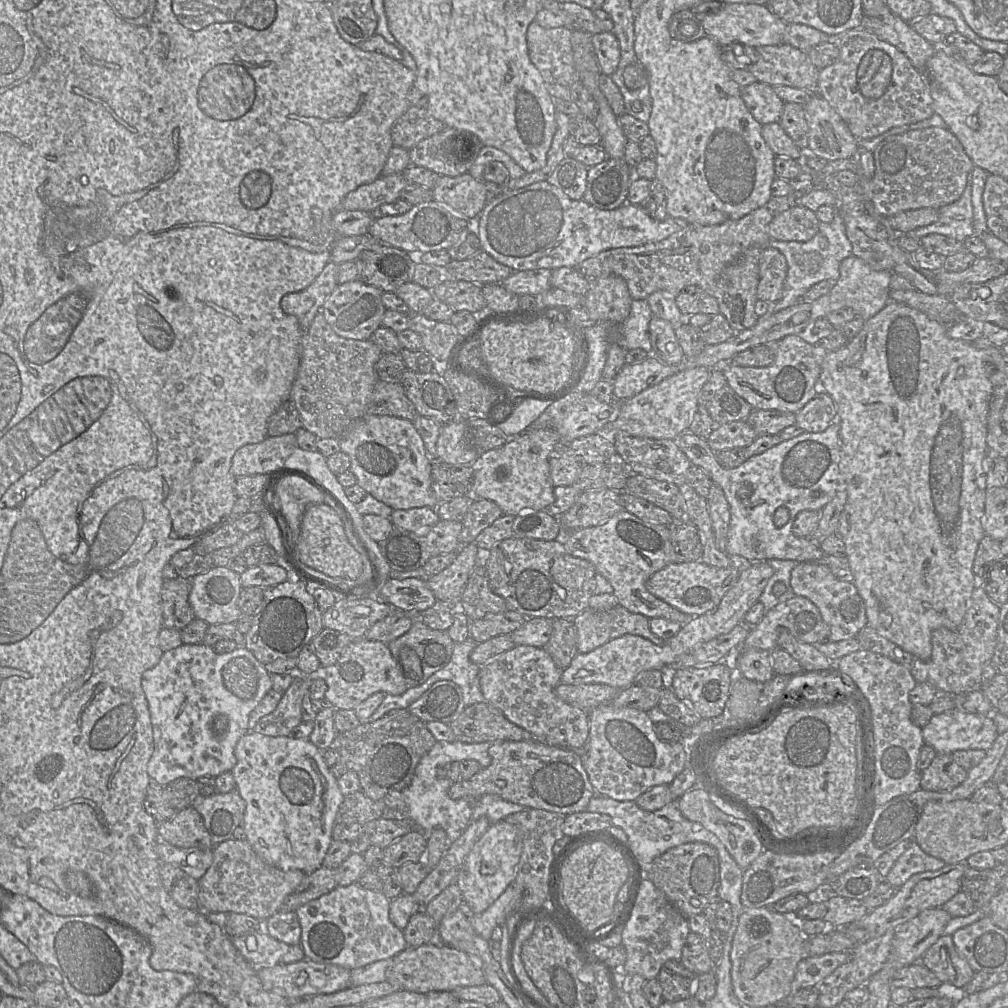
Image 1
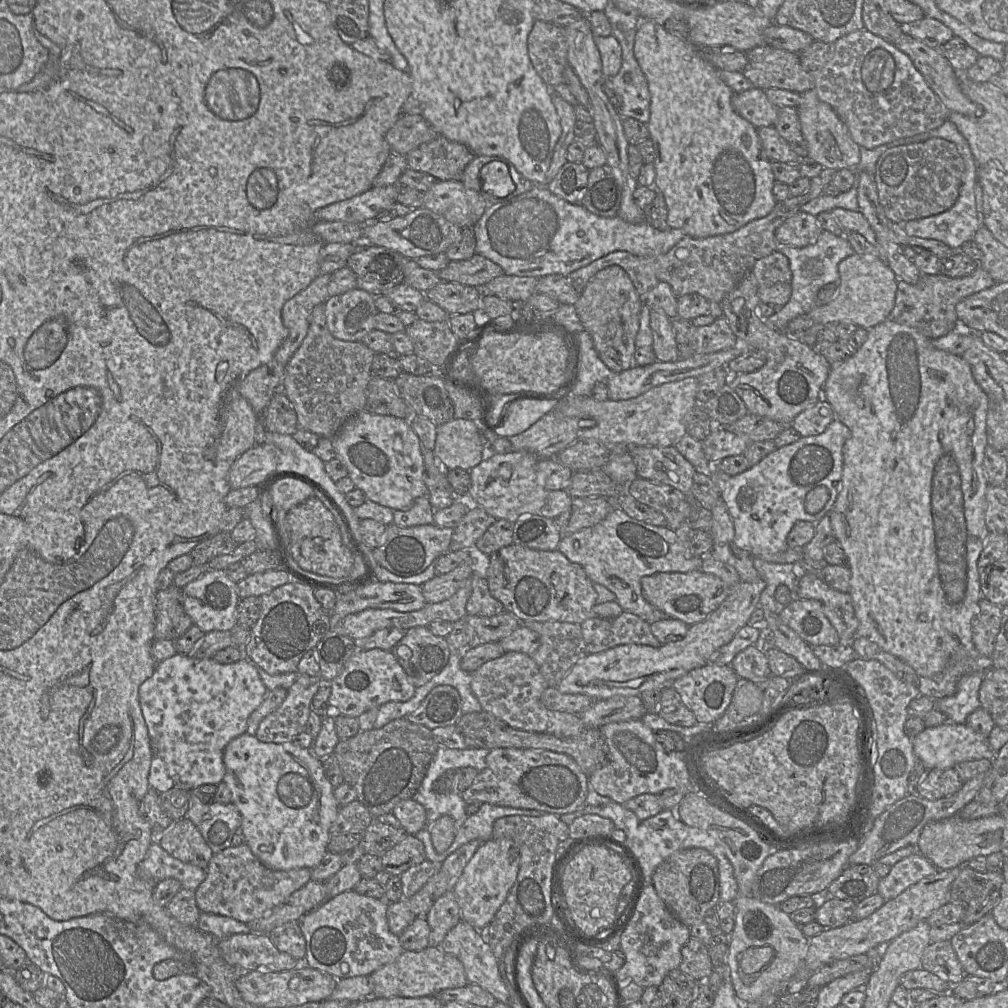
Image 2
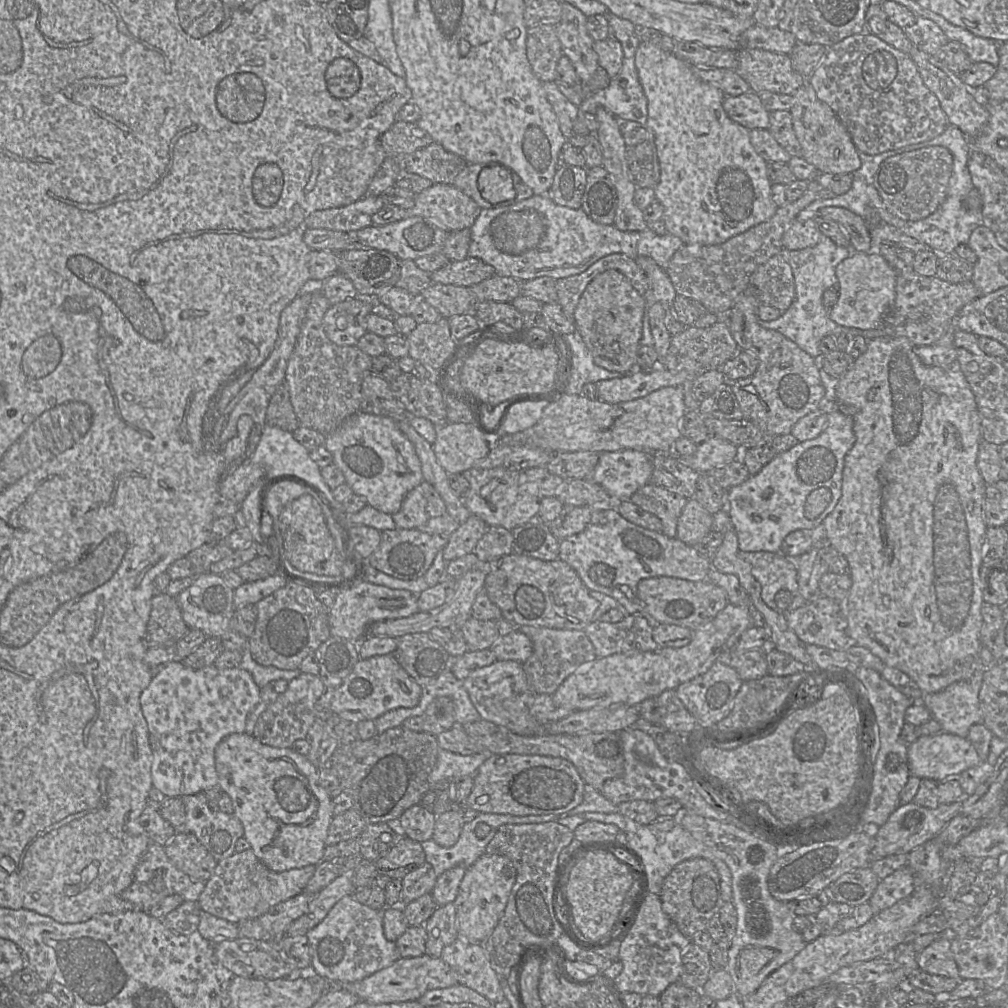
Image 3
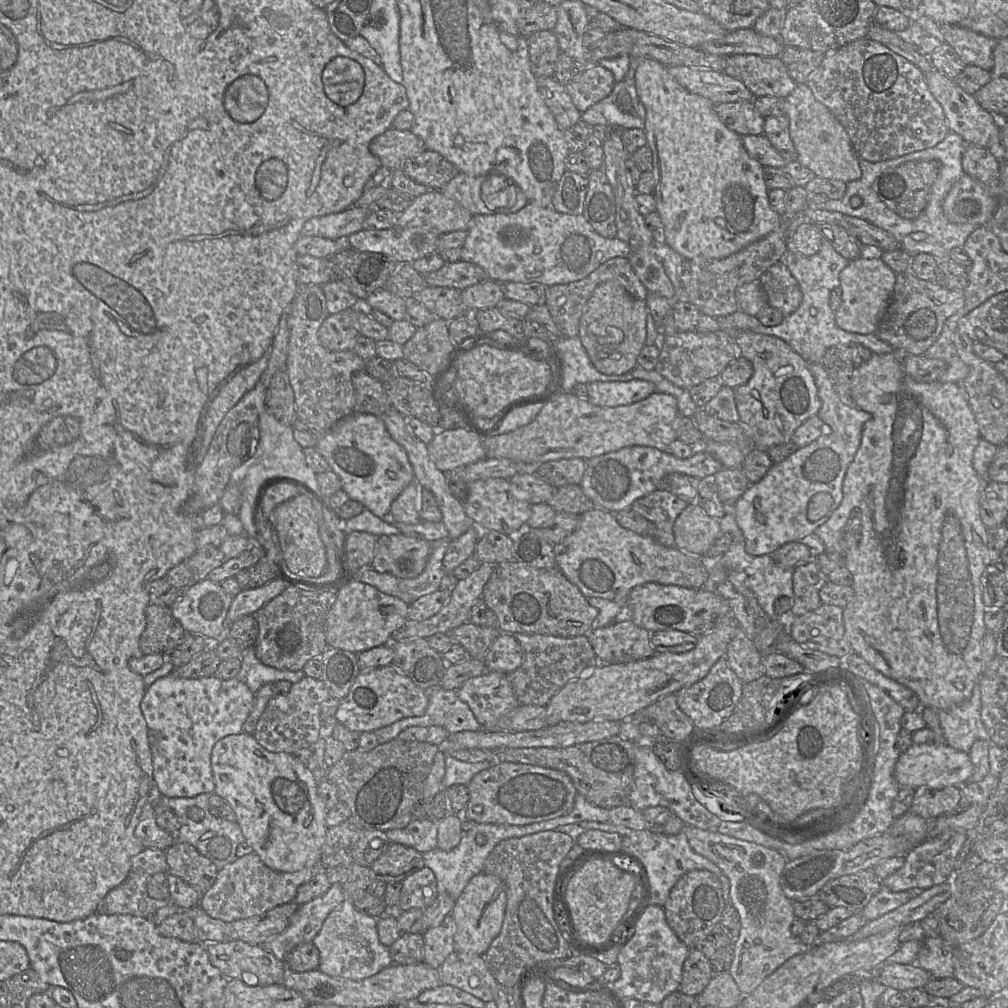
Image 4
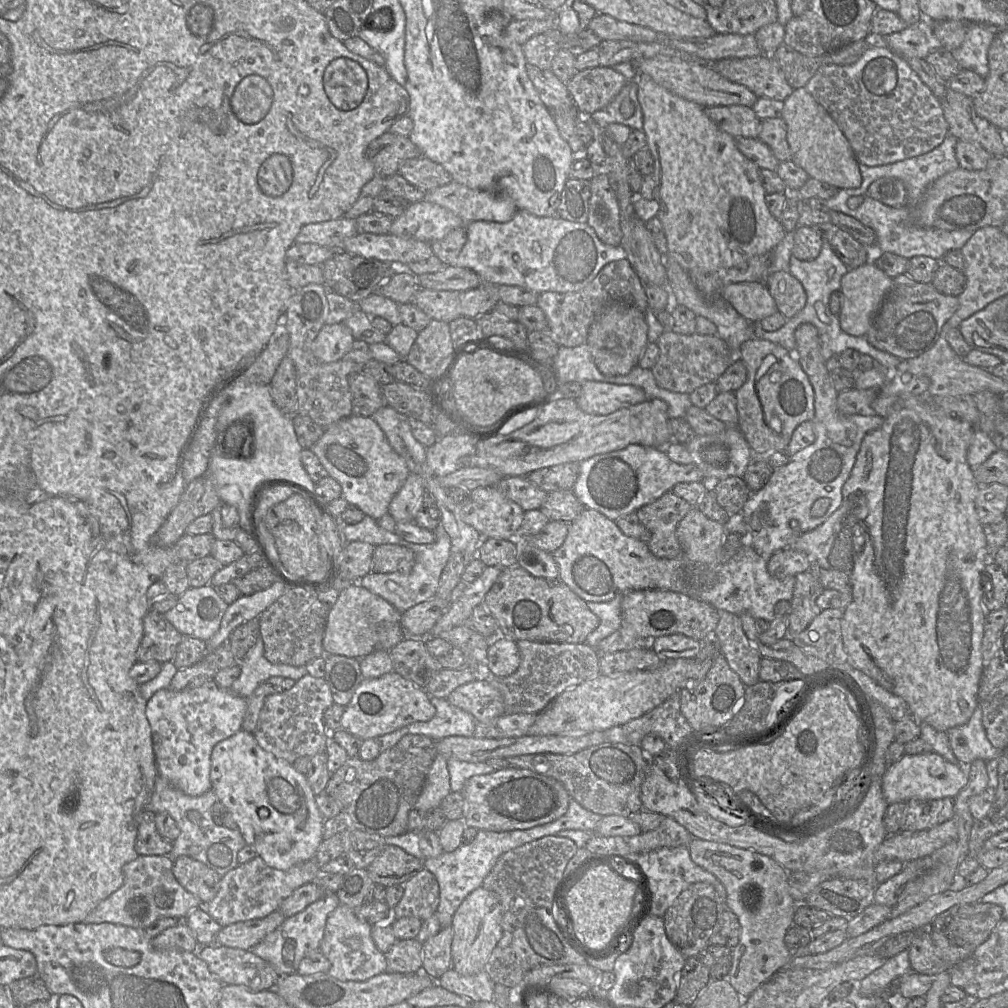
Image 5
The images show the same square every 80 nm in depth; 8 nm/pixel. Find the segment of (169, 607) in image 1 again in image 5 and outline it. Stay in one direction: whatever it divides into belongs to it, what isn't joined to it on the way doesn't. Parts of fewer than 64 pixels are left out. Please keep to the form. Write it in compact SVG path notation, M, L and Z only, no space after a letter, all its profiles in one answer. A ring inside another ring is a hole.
M149 609L144 618L144 633L137 650L137 661L172 661L184 636L160 614Z

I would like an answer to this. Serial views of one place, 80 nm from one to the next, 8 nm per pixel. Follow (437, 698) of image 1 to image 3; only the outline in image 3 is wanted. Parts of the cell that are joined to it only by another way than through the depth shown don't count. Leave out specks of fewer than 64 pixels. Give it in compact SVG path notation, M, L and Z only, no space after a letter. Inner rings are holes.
M446 696L437 697L422 715L406 719L402 725L409 730L436 737L456 725L454 702Z

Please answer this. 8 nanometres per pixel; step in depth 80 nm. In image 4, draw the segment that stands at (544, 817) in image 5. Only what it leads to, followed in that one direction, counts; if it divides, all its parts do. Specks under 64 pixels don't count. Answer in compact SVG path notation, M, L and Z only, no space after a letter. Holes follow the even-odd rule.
M515 762L492 764L488 769L477 773L467 786L470 799L465 811L465 818L476 823L526 825L551 820L570 813L578 794L571 778L566 773Z

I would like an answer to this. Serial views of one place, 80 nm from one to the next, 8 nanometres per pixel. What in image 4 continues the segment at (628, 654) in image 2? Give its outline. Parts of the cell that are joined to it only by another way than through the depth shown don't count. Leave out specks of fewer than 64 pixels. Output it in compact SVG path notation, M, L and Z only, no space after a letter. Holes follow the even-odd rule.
M731 614L719 617L716 624L706 634L697 637L696 646L684 653L662 652L640 660L601 663L599 662L592 671L585 676L580 676L565 684L555 695L551 697L546 707L546 726L560 722L576 721L588 722L591 720L623 721L631 718L641 709L669 694L676 694L683 687L688 687L703 679L711 667L722 657L725 657L728 644L736 634L739 627L738 621Z

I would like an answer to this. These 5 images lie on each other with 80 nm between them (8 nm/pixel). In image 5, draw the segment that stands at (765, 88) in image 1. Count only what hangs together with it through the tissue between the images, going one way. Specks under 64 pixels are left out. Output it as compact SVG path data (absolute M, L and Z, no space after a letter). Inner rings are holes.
M743 105L714 106L705 108L707 116L731 136L758 138L761 120L752 107Z

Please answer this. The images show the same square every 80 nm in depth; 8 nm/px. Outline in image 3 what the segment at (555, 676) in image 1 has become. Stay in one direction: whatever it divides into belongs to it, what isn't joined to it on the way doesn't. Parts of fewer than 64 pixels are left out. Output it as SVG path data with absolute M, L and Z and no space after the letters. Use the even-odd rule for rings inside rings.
M496 660L473 671L463 681L463 685L481 719L504 726L519 735L546 734L542 733L544 725L530 713L536 694L528 685L522 664L513 660Z

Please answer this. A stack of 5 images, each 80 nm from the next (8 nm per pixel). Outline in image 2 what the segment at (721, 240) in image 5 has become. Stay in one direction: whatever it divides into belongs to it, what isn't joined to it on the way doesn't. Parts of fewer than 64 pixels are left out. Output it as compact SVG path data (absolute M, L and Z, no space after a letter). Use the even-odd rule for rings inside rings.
M641 19L640 21L635 37L634 56L646 77L650 93L650 118L647 122L647 127L649 138L652 140L655 148L653 164L656 175L654 188L657 192L660 192L665 199L668 227L672 229L682 229L685 235L694 238L706 238L734 232L753 220L767 216L777 203L772 193L775 183L771 167L772 161L769 160L762 148L758 128L734 111L731 103L734 92L721 79L719 74L720 70L707 61L701 55L699 47L693 45L688 39L672 35L666 30L664 25L660 25L649 19Z

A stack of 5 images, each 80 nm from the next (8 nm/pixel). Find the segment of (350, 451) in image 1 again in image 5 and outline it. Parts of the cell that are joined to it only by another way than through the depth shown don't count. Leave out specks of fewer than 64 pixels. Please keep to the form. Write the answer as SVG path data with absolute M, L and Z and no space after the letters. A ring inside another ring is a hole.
M351 414L340 419L325 428L322 437L310 449L319 458L327 474L339 482L342 497L375 520L389 513L393 497L410 474L404 458L391 447L372 417Z

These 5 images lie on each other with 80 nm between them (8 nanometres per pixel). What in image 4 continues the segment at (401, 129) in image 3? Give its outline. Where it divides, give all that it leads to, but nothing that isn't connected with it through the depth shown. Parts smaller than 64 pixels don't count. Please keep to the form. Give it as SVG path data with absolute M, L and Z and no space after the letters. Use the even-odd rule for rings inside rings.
M391 127L370 142L369 150L380 160L382 166L394 171L401 168L408 158L425 151L426 147L410 130L396 130Z

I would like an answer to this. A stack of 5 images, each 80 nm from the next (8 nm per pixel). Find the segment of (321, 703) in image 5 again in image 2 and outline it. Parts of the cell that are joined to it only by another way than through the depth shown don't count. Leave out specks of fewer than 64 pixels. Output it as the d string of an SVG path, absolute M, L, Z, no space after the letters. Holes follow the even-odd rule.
M301 674L290 688L281 705L272 713L267 715L259 724L256 737L267 743L292 742L293 738L306 730L306 724L312 710L312 699L321 687L322 679L318 676Z

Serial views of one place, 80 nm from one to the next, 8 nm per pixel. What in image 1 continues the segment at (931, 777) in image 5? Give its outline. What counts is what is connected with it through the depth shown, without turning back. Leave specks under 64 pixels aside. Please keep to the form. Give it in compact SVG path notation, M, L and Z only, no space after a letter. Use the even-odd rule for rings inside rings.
M954 708L941 714L935 714L922 728L924 744L931 746L937 754L952 754L957 750L980 749L987 751L998 736L991 716L969 713Z

